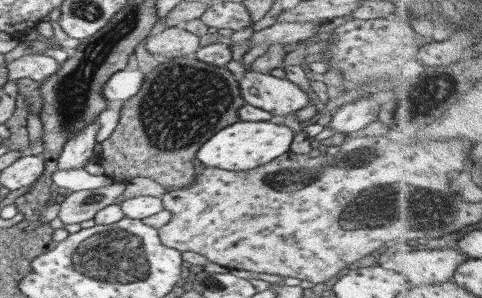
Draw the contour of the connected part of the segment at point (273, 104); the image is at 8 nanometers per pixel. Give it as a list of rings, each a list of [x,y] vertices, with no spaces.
[[[250,71],[237,81],[245,104],[268,111],[272,115],[286,115],[307,105],[306,94],[286,78],[273,77],[268,72]]]

